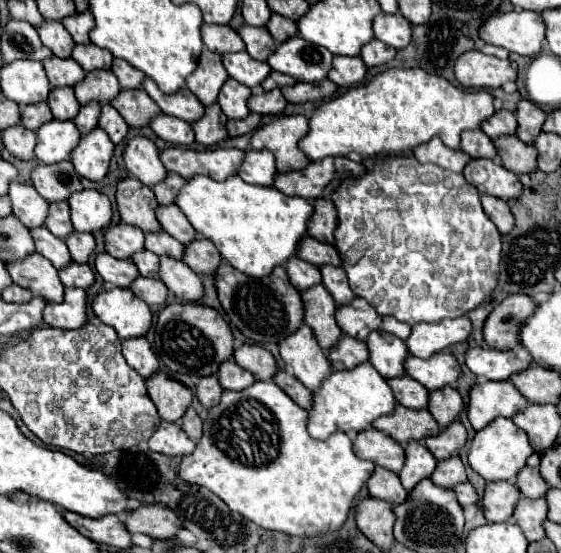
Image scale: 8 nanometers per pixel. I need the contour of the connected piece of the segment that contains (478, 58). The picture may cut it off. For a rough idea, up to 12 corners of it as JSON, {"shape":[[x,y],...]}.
{"shape":[[471,49],[453,73],[463,87],[501,87],[517,63]]}

